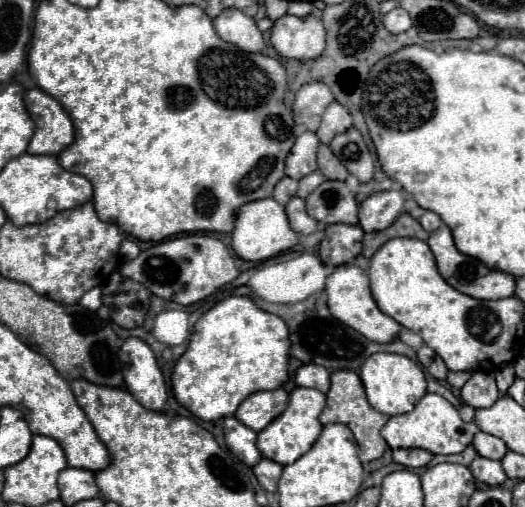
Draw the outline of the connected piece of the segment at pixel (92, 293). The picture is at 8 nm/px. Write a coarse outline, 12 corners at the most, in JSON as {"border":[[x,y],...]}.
{"border":[[88,290],[80,306],[96,312],[102,304],[102,290]]}

